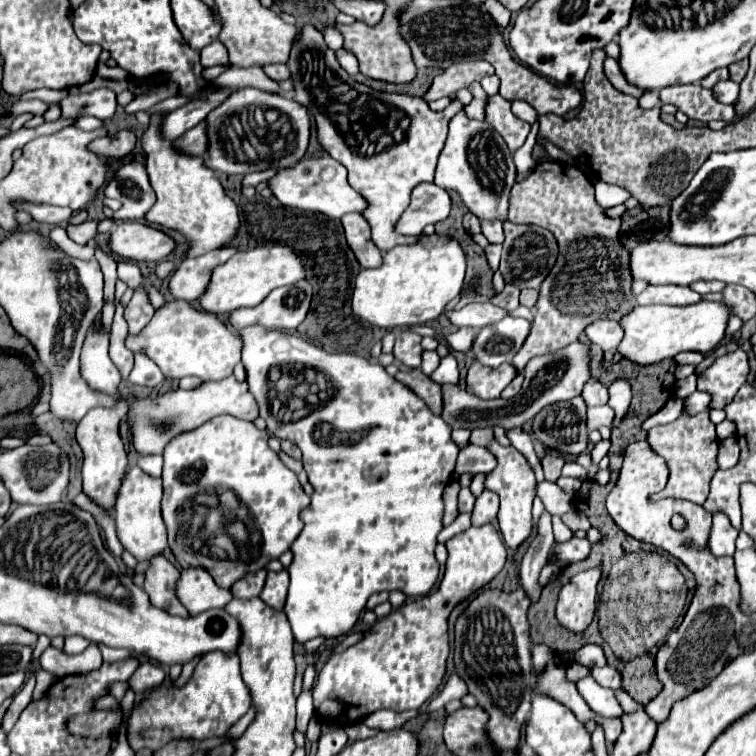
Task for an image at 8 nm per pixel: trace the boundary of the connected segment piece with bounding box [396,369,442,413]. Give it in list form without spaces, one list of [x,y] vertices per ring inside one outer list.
[[[414,369],[414,371],[408,371],[408,373],[400,371],[400,373],[396,373],[396,379],[402,381],[406,387],[412,387],[412,391],[420,399],[424,399],[426,407],[432,413],[440,413],[440,407],[442,407],[442,403],[440,403],[440,385],[430,381],[420,369]]]

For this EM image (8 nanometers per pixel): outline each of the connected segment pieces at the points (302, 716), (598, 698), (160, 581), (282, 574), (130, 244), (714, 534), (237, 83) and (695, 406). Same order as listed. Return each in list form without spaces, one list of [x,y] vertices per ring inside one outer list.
[[[312,688],[302,692],[296,701],[296,729],[305,735],[306,729],[315,708],[312,699]]]
[[[584,677],[576,683],[580,695],[584,697],[584,701],[588,703],[588,707],[592,711],[596,711],[598,715],[604,715],[604,717],[620,717],[624,711],[622,707],[618,705],[614,693],[602,685],[598,685],[592,677]]]
[[[160,553],[148,559],[148,569],[144,571],[144,591],[150,597],[150,603],[170,615],[188,617],[188,609],[176,599],[174,583],[180,571]]]
[[[282,569],[278,573],[268,571],[266,585],[260,593],[260,599],[274,609],[282,609],[284,599],[286,599],[286,591],[288,591],[288,571],[286,569]]]
[[[124,221],[114,225],[108,249],[112,255],[126,261],[162,261],[174,251],[174,241],[162,231],[144,225],[142,221]]]
[[[716,513],[714,519],[712,519],[712,529],[710,529],[706,547],[716,557],[734,555],[734,541],[736,541],[736,537],[738,537],[738,531],[732,527],[730,519],[724,513]]]
[[[230,67],[220,77],[216,77],[214,83],[222,87],[228,85],[228,87],[256,87],[256,89],[272,91],[272,93],[278,91],[278,83],[268,79],[268,75],[260,67],[248,67],[248,69]]]
[[[694,391],[688,399],[684,399],[684,409],[692,415],[700,411],[710,411],[710,401],[712,395],[708,391]]]

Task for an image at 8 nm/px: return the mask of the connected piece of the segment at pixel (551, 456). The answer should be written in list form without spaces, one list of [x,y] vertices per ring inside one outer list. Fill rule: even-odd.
[[[544,449],[544,457],[542,457],[542,467],[544,467],[544,477],[548,481],[556,481],[560,477],[560,469],[564,465],[564,455],[560,455],[558,451],[550,451],[550,449]]]

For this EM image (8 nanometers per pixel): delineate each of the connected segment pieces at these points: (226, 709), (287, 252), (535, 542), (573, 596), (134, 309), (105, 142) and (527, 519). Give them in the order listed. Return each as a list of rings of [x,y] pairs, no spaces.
[[[210,651],[200,659],[192,677],[182,687],[154,687],[132,707],[128,713],[126,737],[134,751],[140,751],[140,747],[158,751],[170,741],[180,739],[202,741],[208,737],[222,737],[250,707],[252,695],[248,685],[242,681],[238,657],[222,651]]]
[[[270,242],[266,247],[240,251],[232,259],[228,259],[224,265],[218,265],[212,271],[212,277],[210,277],[210,283],[204,295],[200,295],[196,303],[200,305],[202,311],[222,315],[222,313],[230,313],[240,307],[254,307],[272,289],[282,287],[282,285],[292,285],[300,279],[304,279],[304,265],[300,257],[292,249]]]
[[[544,511],[538,519],[536,525],[536,535],[530,541],[530,547],[522,559],[520,565],[520,577],[522,577],[522,587],[526,591],[526,595],[532,599],[532,603],[536,603],[540,599],[540,583],[538,583],[538,575],[540,569],[548,563],[550,551],[554,545],[554,535],[552,535],[552,515],[550,511]]]
[[[592,567],[574,575],[562,589],[556,605],[556,619],[572,633],[582,633],[594,619],[596,585],[600,581],[600,567]]]
[[[142,289],[134,291],[134,295],[132,295],[132,299],[130,299],[124,315],[126,315],[126,321],[128,321],[128,325],[130,325],[130,333],[136,333],[136,335],[138,335],[138,333],[144,329],[144,325],[152,319],[154,309],[152,309],[152,305],[150,305],[148,295],[146,295]]]
[[[118,131],[114,135],[108,135],[104,139],[94,139],[88,149],[96,155],[104,157],[114,157],[114,159],[124,159],[130,155],[130,151],[136,145],[136,135],[132,131]]]
[[[496,441],[488,445],[488,449],[498,457],[498,465],[494,471],[486,475],[486,489],[492,489],[500,497],[500,511],[498,511],[498,523],[500,533],[504,537],[504,543],[512,549],[516,549],[532,531],[532,499],[536,489],[536,477],[532,467],[528,465],[526,457],[516,451],[514,447],[502,447]]]

